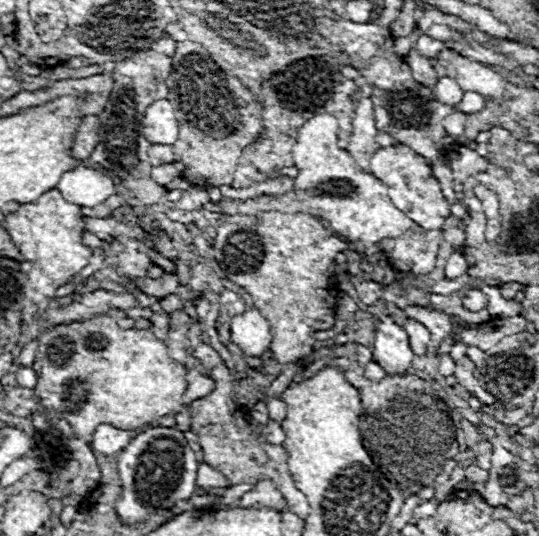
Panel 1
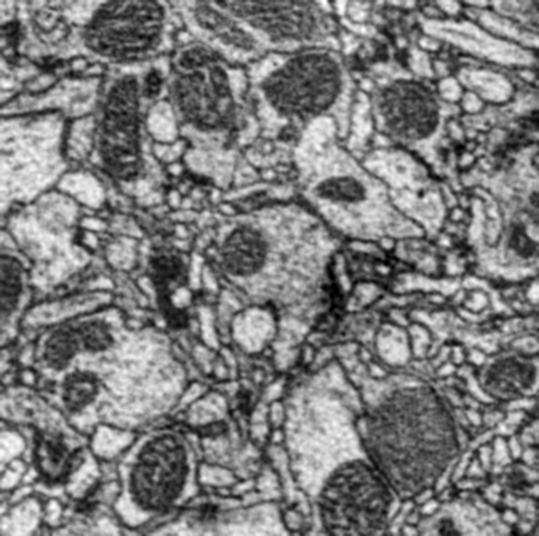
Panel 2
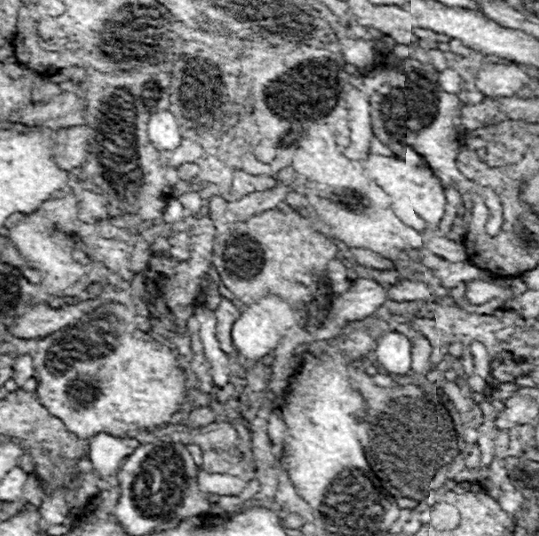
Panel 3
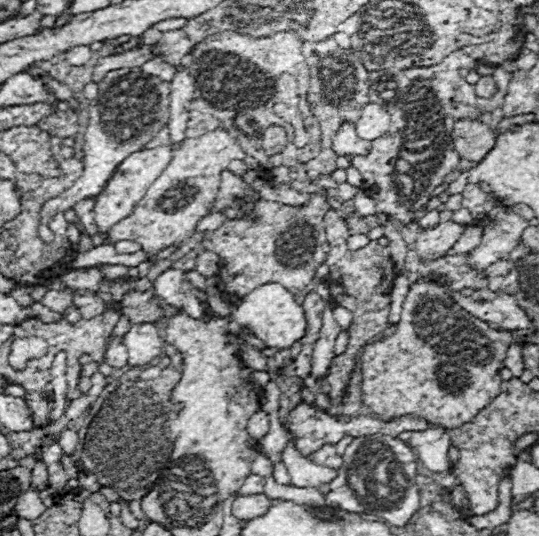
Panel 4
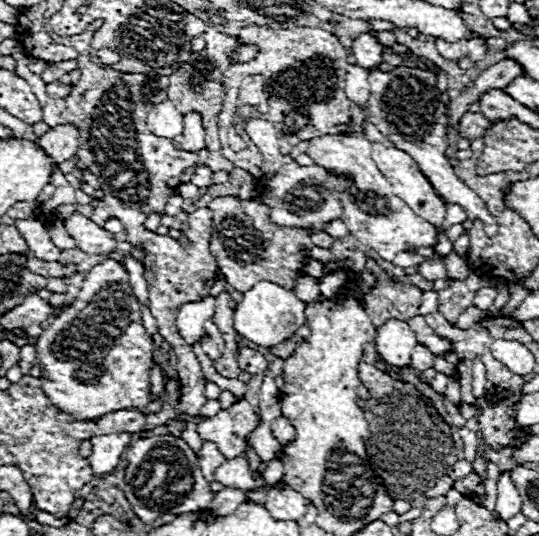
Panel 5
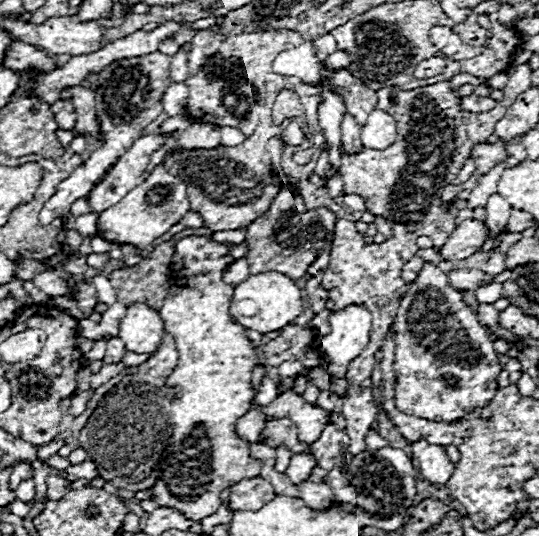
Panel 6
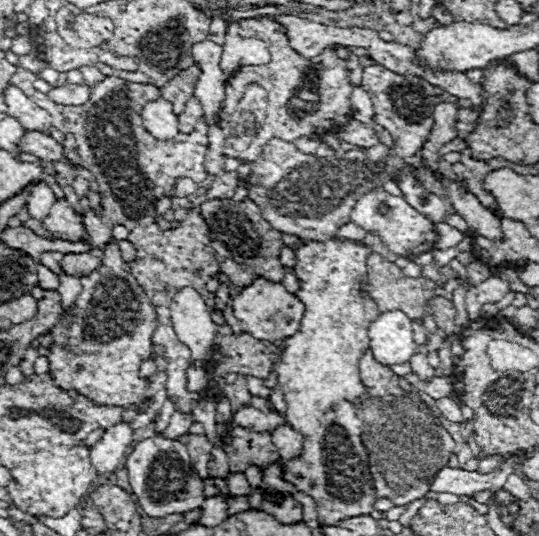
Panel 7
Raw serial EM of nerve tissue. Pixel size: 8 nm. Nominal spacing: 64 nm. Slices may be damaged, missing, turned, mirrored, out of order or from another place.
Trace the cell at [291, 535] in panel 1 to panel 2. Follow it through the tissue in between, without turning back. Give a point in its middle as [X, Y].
[294, 520]

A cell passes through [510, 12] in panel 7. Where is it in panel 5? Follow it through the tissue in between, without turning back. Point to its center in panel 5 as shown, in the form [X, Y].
[493, 6]

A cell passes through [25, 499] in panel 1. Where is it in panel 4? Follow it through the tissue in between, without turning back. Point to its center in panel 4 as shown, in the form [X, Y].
[527, 535]

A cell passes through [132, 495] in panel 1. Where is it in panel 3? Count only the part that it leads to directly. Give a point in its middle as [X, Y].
[159, 481]

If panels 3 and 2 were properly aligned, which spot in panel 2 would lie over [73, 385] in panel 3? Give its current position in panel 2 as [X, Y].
[73, 377]

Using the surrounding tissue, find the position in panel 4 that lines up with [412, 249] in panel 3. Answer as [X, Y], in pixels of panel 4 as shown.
[126, 241]

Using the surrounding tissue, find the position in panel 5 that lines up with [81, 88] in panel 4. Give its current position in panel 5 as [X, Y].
[457, 88]

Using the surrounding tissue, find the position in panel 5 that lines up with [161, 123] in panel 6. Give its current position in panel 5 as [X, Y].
[374, 134]

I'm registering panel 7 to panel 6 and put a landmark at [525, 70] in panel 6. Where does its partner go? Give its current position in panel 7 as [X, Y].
[16, 59]

